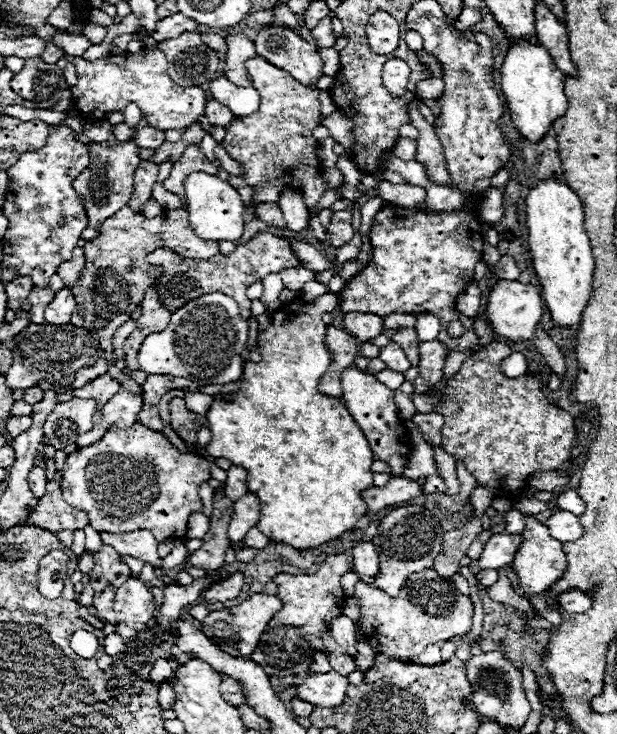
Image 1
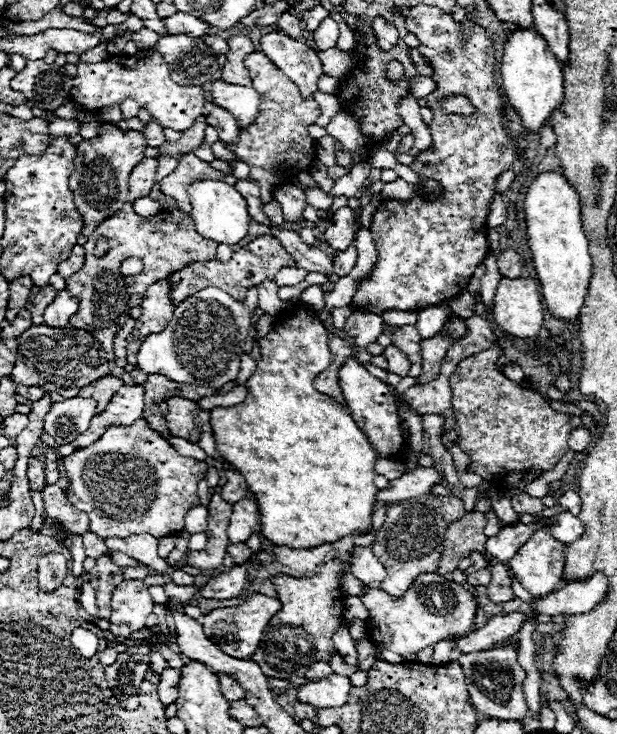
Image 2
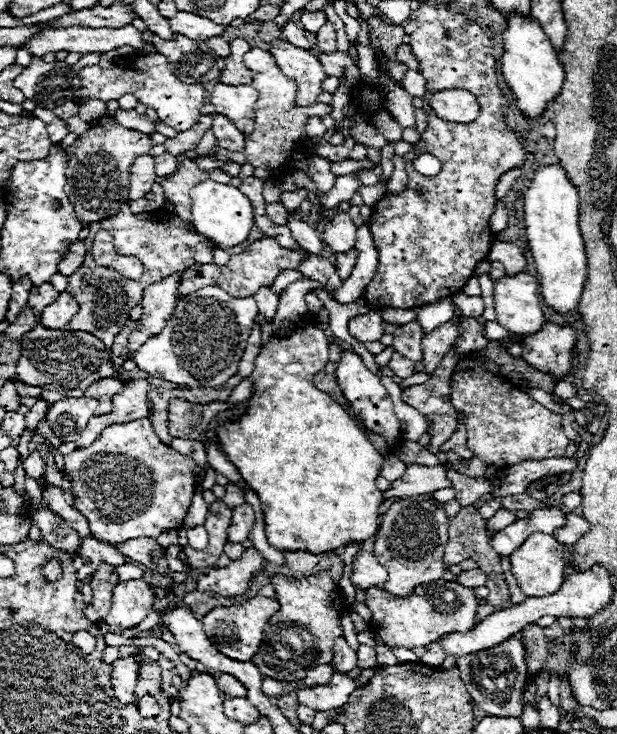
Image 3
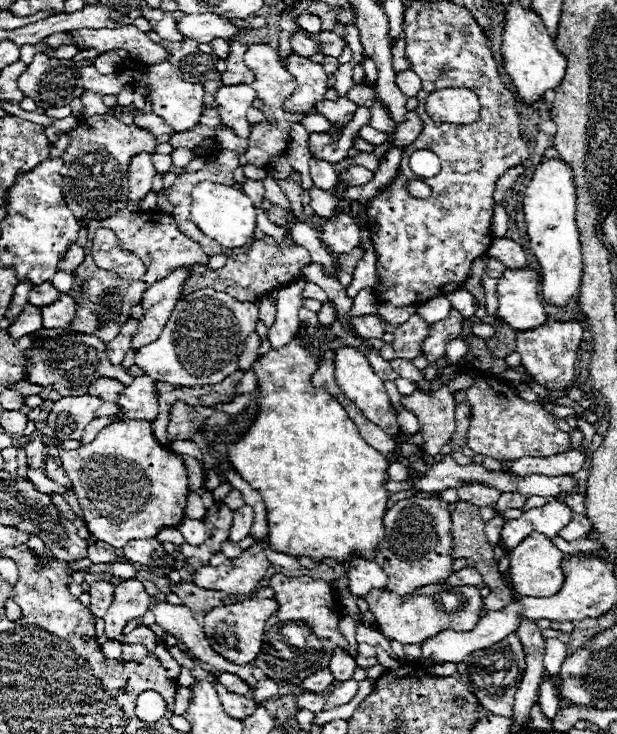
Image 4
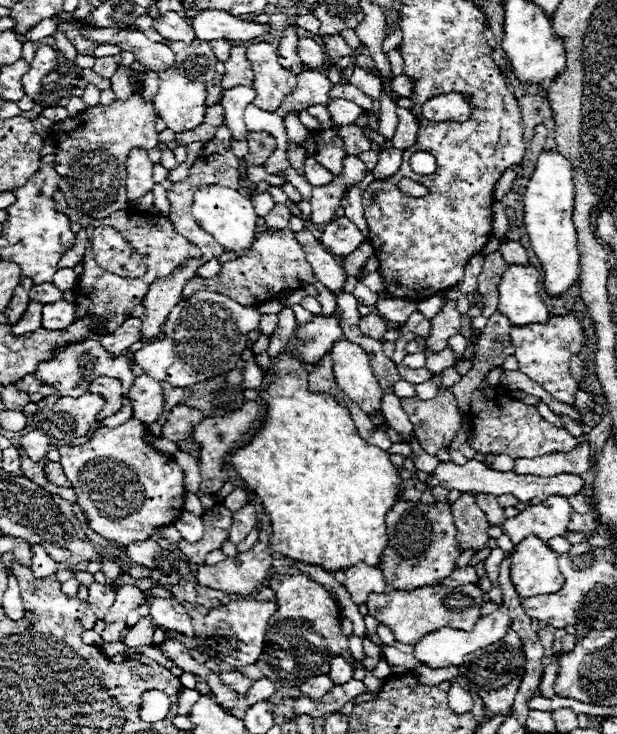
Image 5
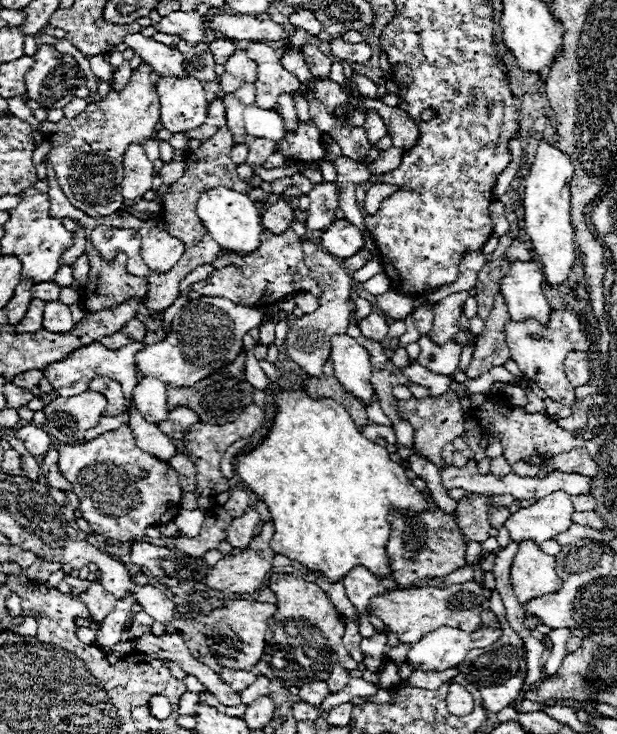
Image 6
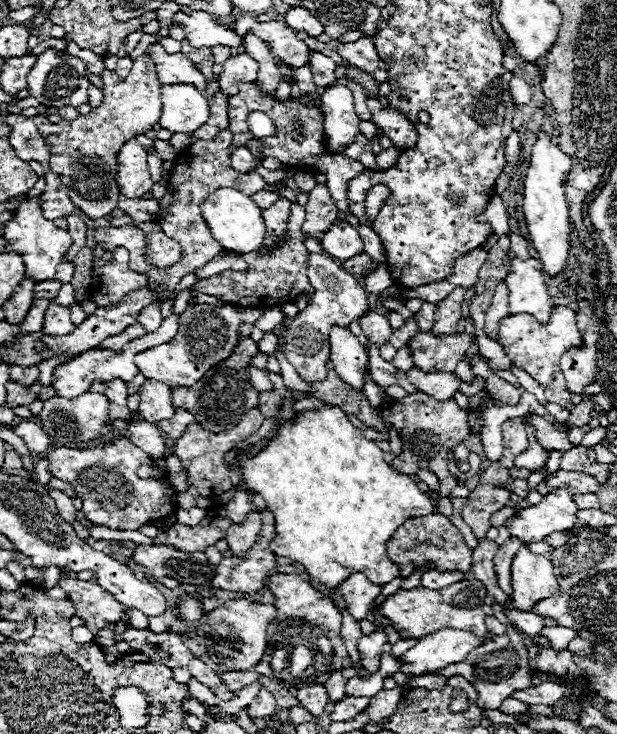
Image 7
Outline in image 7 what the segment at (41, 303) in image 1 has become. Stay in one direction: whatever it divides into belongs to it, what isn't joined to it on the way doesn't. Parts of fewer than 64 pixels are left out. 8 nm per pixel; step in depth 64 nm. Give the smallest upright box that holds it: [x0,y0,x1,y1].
[34,280,60,300]

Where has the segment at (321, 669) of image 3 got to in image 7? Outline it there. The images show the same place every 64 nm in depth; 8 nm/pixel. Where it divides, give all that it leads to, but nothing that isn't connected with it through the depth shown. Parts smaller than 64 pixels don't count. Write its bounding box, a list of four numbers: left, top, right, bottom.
[296,684,328,716]

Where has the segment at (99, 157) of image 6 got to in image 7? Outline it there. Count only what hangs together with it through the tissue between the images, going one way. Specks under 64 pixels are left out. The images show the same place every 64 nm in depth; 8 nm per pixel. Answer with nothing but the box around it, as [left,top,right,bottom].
[34,54,160,218]

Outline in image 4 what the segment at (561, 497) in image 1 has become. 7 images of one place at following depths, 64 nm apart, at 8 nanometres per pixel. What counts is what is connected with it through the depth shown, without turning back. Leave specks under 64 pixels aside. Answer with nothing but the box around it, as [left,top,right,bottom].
[566,494,586,514]

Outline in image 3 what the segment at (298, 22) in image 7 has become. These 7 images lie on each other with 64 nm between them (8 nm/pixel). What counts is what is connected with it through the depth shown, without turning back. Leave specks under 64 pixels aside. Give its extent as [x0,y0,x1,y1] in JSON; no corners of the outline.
[300,10,326,32]

